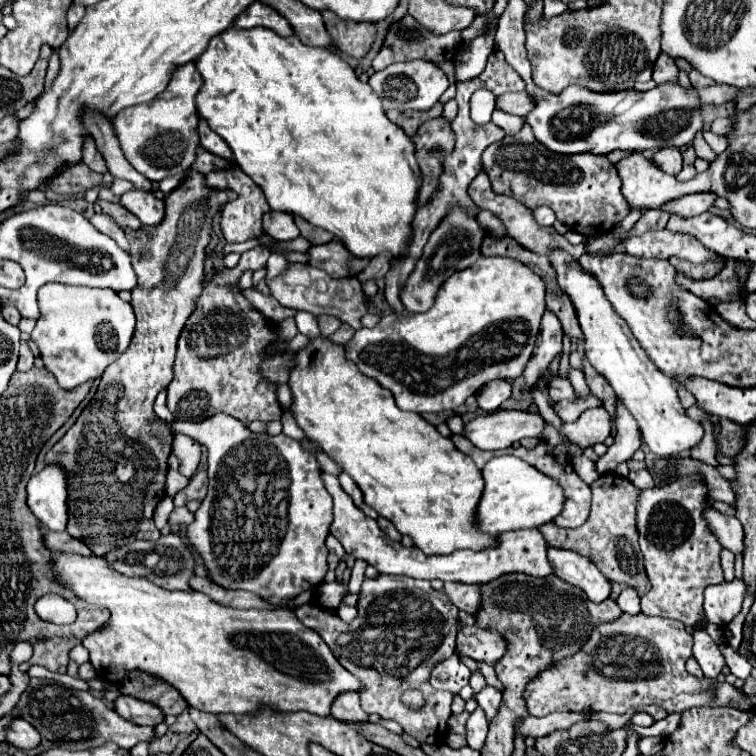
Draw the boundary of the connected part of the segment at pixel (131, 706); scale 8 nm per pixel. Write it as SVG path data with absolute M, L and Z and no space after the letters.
M118 696L114 702L114 710L122 718L138 726L158 726L164 720L164 714L160 712L158 706L130 698L130 696Z

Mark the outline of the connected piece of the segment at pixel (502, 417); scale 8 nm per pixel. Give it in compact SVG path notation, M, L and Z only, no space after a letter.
M498 410L494 414L476 416L464 426L464 436L480 450L502 450L512 446L514 442L520 442L522 438L538 438L546 428L546 420L540 412L528 412L528 410Z

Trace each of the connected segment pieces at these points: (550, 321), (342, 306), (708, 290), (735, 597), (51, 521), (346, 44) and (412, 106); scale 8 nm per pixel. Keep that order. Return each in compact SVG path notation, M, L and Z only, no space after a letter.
M546 310L544 316L542 316L540 334L536 338L534 352L532 352L532 356L530 356L522 376L510 380L514 392L520 392L522 388L534 388L538 384L540 376L548 372L548 366L560 354L560 350L562 350L562 336L564 336L564 330L562 330L560 320L556 318L554 312Z
M306 266L306 276L308 276L306 278L306 284L286 284L284 282L284 276L278 276L274 280L270 280L268 286L272 290L272 296L282 306L286 306L286 308L306 310L306 312L312 312L316 316L330 314L330 316L336 316L342 322L350 324L356 330L362 328L360 318L368 312L368 302L366 302L362 284L356 278L340 278L340 280L336 280L336 278L328 276L326 272L322 272L318 268L310 268L310 266Z
M726 260L726 266L722 268L722 272L710 280L692 280L692 278L686 278L684 274L678 274L678 280L682 280L682 284L690 288L690 292L694 292L696 296L702 296L704 300L710 300L710 298L740 300L742 282L736 274L734 260Z
M742 580L722 582L708 586L704 592L704 612L708 622L726 626L738 612L742 604Z
M46 464L42 472L30 478L28 482L28 506L40 524L54 532L64 532L68 524L68 476L62 464Z
M324 10L322 12L326 30L332 38L332 44L336 50L352 56L352 58L362 58L374 40L374 24L368 22L350 22L334 16L334 12Z
M410 60L410 62L396 62L386 66L380 72L374 72L368 80L372 92L382 100L384 110L430 110L444 90L450 86L446 74L428 60Z

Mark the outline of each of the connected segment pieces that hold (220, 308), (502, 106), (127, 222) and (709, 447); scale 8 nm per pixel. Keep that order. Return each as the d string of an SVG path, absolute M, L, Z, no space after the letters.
M252 248L242 252L236 268L226 268L214 280L206 282L194 314L180 334L174 380L166 388L168 408L178 420L202 420L202 416L214 416L218 412L236 416L244 424L282 418L282 408L276 400L276 386L266 382L258 372L262 352L274 340L274 326L262 314L254 312L236 288L236 280L244 270L264 268L268 258L268 248Z
M514 92L496 97L496 109L504 110L510 114L525 117L530 110L534 110L536 102L528 96L528 92Z
M96 200L94 202L94 210L96 212L104 212L104 214L110 214L122 228L132 228L132 230L138 230L142 224L140 220L128 212L122 204L112 204L112 202L106 202L106 200Z
M702 420L702 428L704 428L704 436L700 443L690 452L692 458L717 467L719 464L716 458L716 443L714 438L714 424L710 420Z

